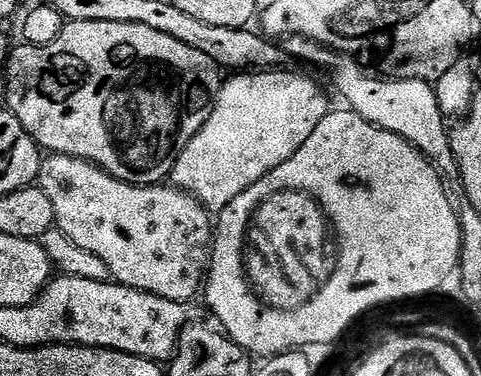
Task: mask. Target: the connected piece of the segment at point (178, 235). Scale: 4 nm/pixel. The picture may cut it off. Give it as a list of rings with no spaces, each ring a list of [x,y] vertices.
[[[57,154],[43,159],[37,183],[52,202],[56,227],[68,234],[80,250],[88,250],[102,259],[108,265],[113,283],[183,302],[193,301],[193,296],[203,291],[210,267],[215,225],[211,213],[195,196],[173,186],[129,184],[110,176],[103,168],[97,168],[87,160]]]

